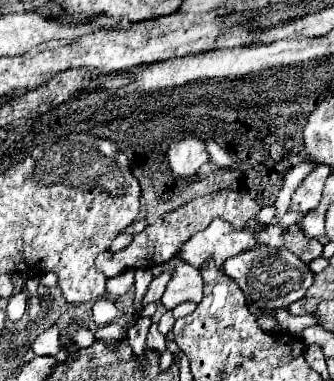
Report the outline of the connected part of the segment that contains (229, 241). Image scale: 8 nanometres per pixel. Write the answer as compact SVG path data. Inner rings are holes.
M216 218L206 230L194 234L188 242L184 242L178 254L186 264L194 268L200 268L202 262L208 260L208 256L218 268L222 268L226 258L254 248L254 236L254 230L236 230L226 220Z

